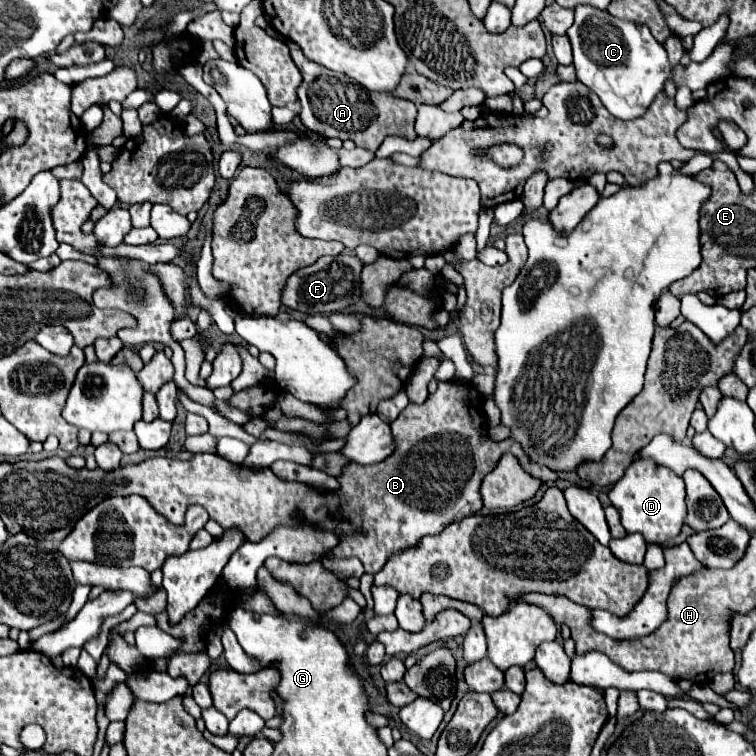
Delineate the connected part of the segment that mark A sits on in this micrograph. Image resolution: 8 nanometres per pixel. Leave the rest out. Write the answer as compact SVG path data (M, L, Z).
M285 41L291 59L299 67L303 75L303 83L297 91L299 103L301 103L301 121L309 131L315 131L321 137L339 137L341 141L351 139L357 147L375 151L385 137L389 135L401 135L409 141L413 141L417 135L413 131L413 123L417 117L417 107L411 101L393 97L391 93L373 93L365 87L357 85L351 77L345 77L341 73L333 73L309 59L301 53L299 45L293 41Z

